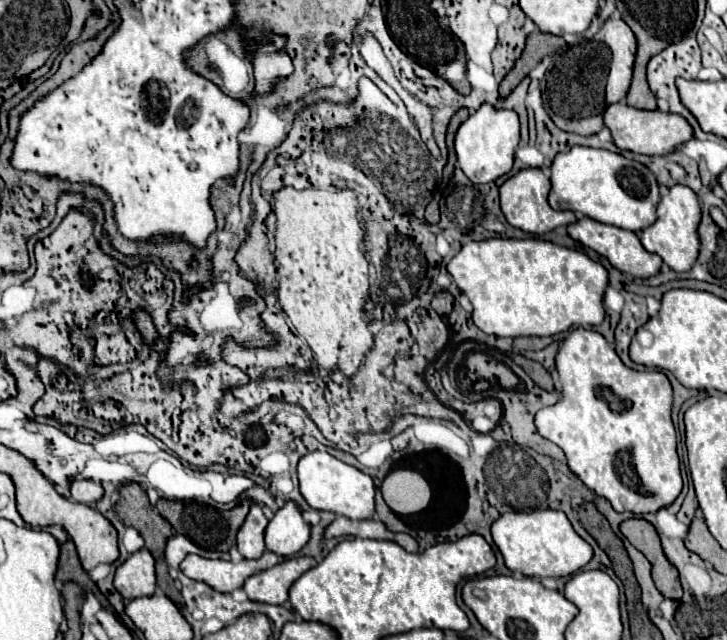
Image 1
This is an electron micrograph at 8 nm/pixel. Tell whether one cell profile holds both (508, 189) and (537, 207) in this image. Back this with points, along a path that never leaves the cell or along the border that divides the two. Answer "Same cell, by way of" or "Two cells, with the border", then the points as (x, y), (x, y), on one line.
Same cell, by way of (530, 201)

